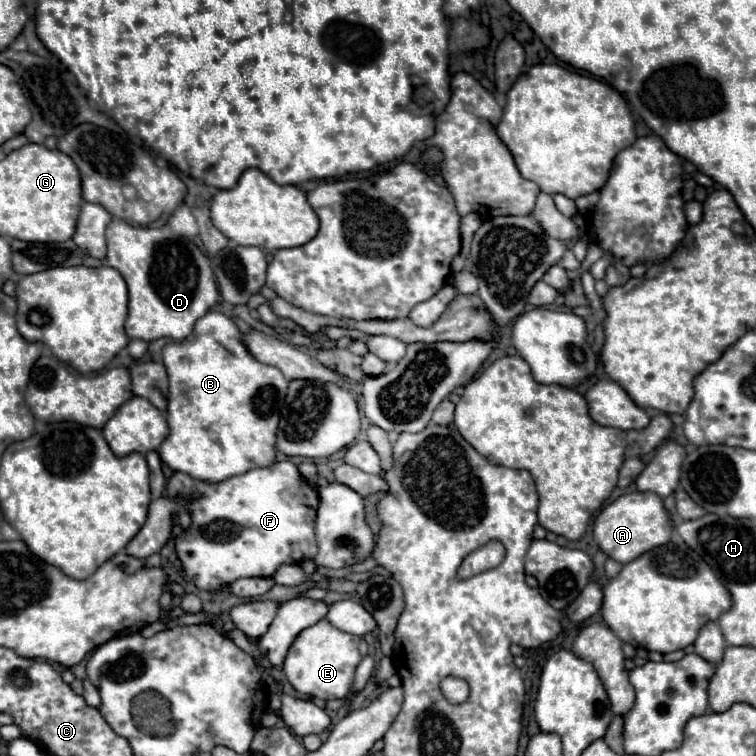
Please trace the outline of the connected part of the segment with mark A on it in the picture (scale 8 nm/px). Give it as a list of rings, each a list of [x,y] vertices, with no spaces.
[[[632,492],[616,498],[596,516],[592,526],[594,542],[600,546],[604,554],[608,554],[612,560],[620,564],[628,564],[636,556],[652,548],[658,548],[660,544],[666,544],[670,540],[672,530],[674,526],[668,518],[668,512],[664,510],[662,498],[658,498],[652,492]]]

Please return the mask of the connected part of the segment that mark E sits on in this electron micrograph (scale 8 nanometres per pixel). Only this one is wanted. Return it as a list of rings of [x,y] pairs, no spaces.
[[[320,620],[314,626],[304,628],[296,640],[292,642],[286,660],[284,660],[284,674],[288,682],[296,688],[300,694],[310,694],[322,700],[332,700],[332,698],[346,698],[348,688],[354,676],[354,670],[358,662],[362,660],[358,652],[358,636],[340,632],[334,628],[328,620]]]

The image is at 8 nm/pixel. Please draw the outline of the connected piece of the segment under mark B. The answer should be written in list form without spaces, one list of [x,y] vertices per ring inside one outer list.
[[[208,312],[206,316],[196,320],[192,334],[184,342],[166,344],[162,350],[162,358],[170,380],[166,416],[170,432],[158,454],[170,470],[184,472],[192,478],[208,482],[222,482],[252,468],[274,464],[274,440],[288,380],[278,368],[254,360],[244,342],[244,334],[240,332],[234,320],[220,312]]]

